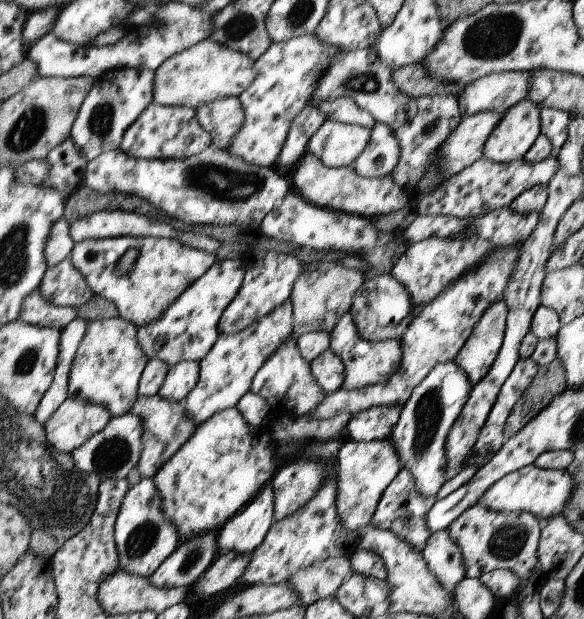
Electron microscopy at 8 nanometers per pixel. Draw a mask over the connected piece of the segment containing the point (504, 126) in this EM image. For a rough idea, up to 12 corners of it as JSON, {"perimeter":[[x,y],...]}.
{"perimeter":[[529,98],[504,114],[483,157],[523,159],[542,132],[541,108]]}

